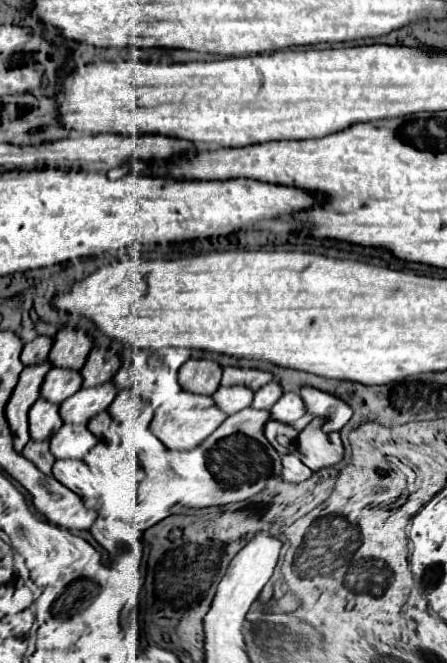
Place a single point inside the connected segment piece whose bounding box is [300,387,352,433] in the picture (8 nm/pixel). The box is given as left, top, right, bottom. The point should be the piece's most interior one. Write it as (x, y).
(334, 412)

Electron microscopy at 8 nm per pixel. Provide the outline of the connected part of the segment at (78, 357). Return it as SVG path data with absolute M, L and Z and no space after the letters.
M64 327L58 331L58 335L54 339L48 361L54 367L80 371L82 365L86 363L90 349L92 349L92 337L90 335L86 335L82 331L74 331L72 327Z

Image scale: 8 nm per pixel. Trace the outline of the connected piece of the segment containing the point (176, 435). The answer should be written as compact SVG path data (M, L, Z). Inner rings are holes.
M180 391L174 401L168 401L168 403L164 403L164 405L160 405L160 407L156 409L154 419L152 419L152 423L150 423L150 431L152 431L168 449L186 451L186 449L198 447L208 435L212 435L212 433L220 427L220 423L222 423L224 419L226 419L226 415L214 405L212 397Z

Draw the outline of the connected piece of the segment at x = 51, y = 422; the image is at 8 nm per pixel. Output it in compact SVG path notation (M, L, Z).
M38 399L28 411L28 429L34 441L50 439L60 427L62 419L58 415L58 405L48 403L46 399Z

